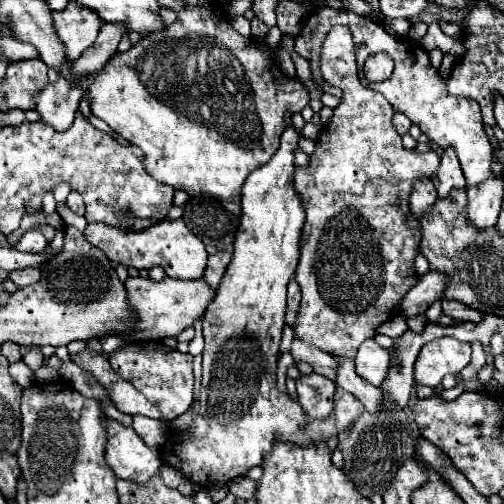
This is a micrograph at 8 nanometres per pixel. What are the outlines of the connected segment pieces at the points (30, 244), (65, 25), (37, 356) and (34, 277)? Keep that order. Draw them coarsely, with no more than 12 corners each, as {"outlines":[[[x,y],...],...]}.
{"outlines":[[[39,229],[27,231],[15,245],[19,251],[41,253],[47,239]],[[75,1],[53,19],[69,61],[95,43],[103,23]],[[31,347],[23,361],[37,371],[43,365],[39,347]],[[41,269],[11,271],[9,279],[27,287],[41,279]]]}

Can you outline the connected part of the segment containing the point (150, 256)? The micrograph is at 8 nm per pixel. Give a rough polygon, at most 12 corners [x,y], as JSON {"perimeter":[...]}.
{"perimeter":[[181,219],[143,231],[89,223],[83,233],[111,261],[157,265],[201,279],[205,245]]}

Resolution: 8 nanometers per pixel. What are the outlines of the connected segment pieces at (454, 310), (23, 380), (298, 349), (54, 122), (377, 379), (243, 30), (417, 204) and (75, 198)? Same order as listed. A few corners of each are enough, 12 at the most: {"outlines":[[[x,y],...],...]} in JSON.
{"outlines":[[[441,301],[443,315],[479,323],[485,315],[459,301]],[[23,361],[9,367],[23,389],[35,383],[33,371]],[[291,345],[295,361],[309,363],[315,373],[335,381],[337,361],[329,353],[305,345]],[[59,77],[37,95],[37,113],[55,131],[75,119],[81,89]],[[375,339],[355,357],[357,375],[375,387],[383,383],[389,351]],[[243,15],[231,19],[234,29],[245,38],[253,38],[250,22]],[[427,177],[413,185],[409,199],[411,213],[419,217],[437,199],[437,191]],[[71,191],[67,197],[71,211],[85,213],[81,193]]]}

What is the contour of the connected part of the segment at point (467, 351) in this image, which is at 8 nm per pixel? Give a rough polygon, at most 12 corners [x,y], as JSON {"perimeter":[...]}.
{"perimeter":[[441,337],[421,347],[415,381],[437,387],[471,359],[471,345]]}

